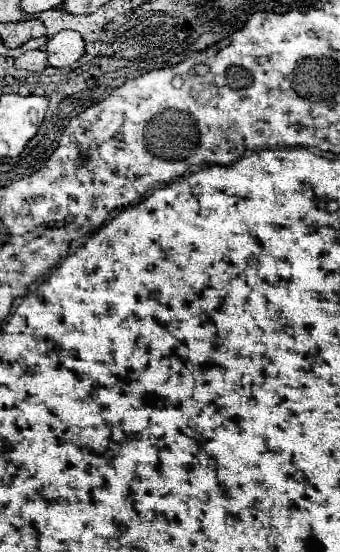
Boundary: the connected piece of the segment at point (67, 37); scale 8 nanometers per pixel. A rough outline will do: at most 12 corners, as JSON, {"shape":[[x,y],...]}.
{"shape":[[64,29],[48,39],[52,67],[68,67],[84,55],[84,41]]}

